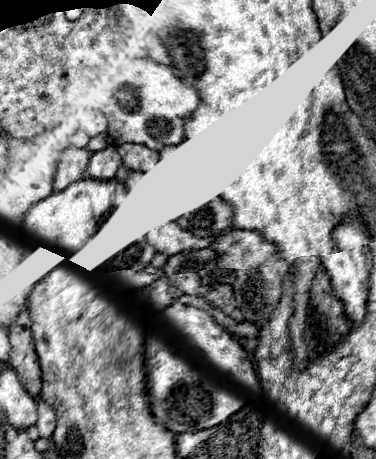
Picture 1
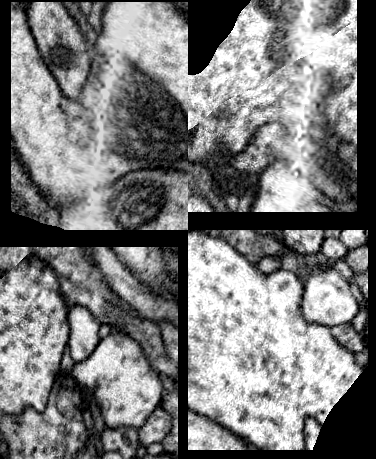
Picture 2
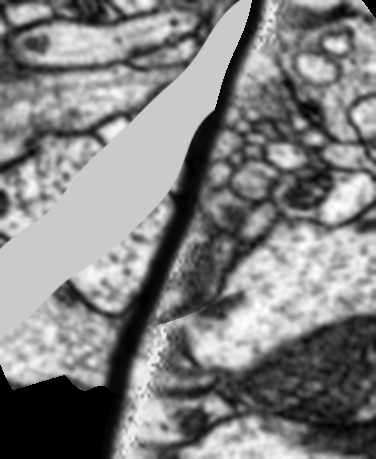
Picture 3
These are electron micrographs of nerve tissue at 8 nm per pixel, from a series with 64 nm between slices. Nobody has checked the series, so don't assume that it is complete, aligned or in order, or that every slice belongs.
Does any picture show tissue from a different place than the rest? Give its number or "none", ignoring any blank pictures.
none

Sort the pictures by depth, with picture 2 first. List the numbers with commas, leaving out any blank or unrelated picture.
2, 3, 1

